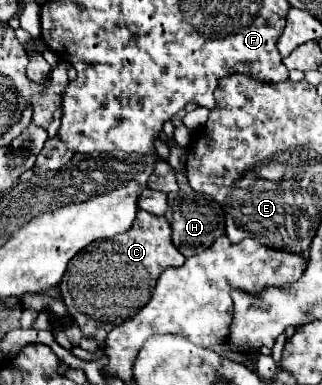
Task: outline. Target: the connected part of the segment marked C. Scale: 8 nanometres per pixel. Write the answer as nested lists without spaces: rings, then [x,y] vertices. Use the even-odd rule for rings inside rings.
[[[140,210],[132,230],[116,234],[108,240],[96,240],[70,260],[60,280],[62,300],[82,334],[96,336],[98,344],[104,346],[104,338],[114,326],[132,318],[142,306],[146,306],[160,272],[170,266],[180,266],[182,262],[184,256],[172,244],[168,220],[164,216],[154,216]],[[114,272],[122,274],[120,284],[108,284],[108,276]]]

